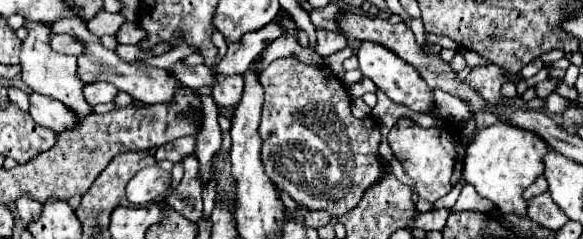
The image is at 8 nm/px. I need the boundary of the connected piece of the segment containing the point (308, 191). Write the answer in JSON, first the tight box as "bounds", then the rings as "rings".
{"bounds":[258,57,386,217],"rings":[[[296,57],[276,59],[260,71],[260,85],[264,87],[258,129],[262,139],[260,157],[270,181],[310,211],[324,209],[332,217],[340,217],[354,209],[364,193],[386,175],[386,167],[378,157],[382,135],[376,119],[356,119],[350,113],[350,95],[326,65],[304,65]]]}

